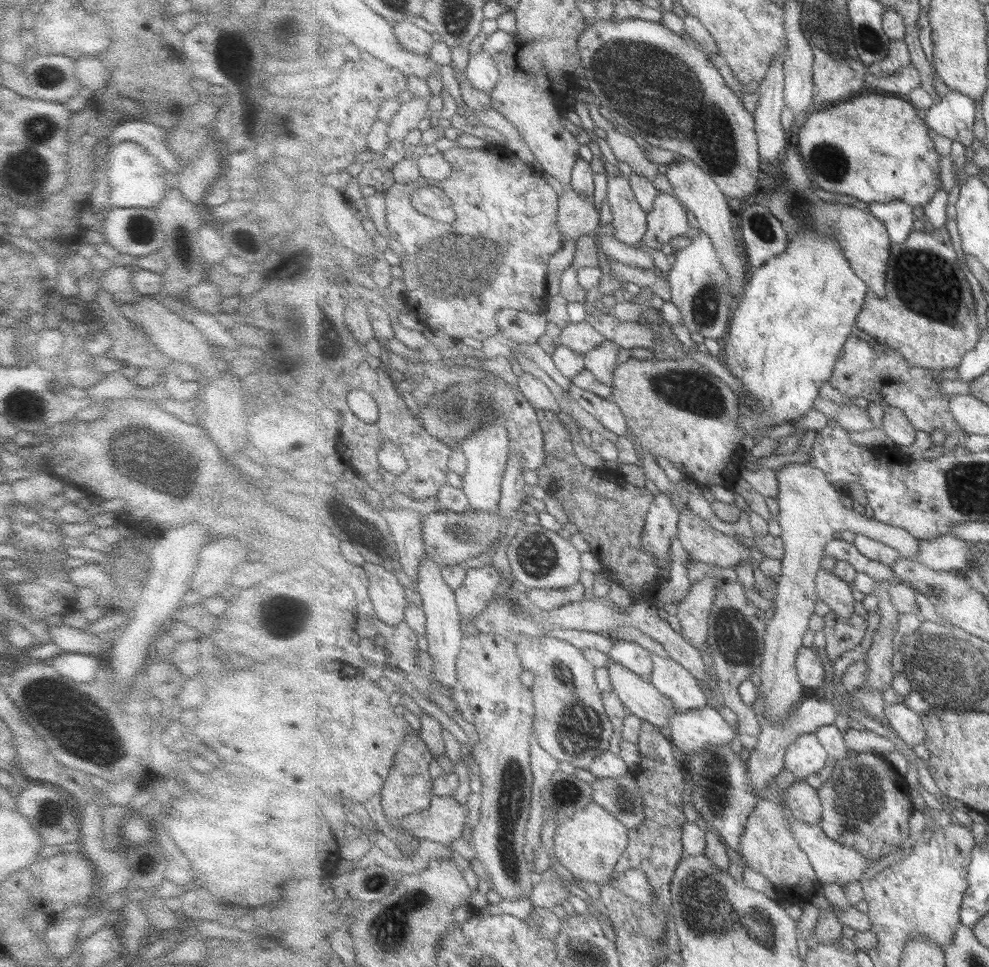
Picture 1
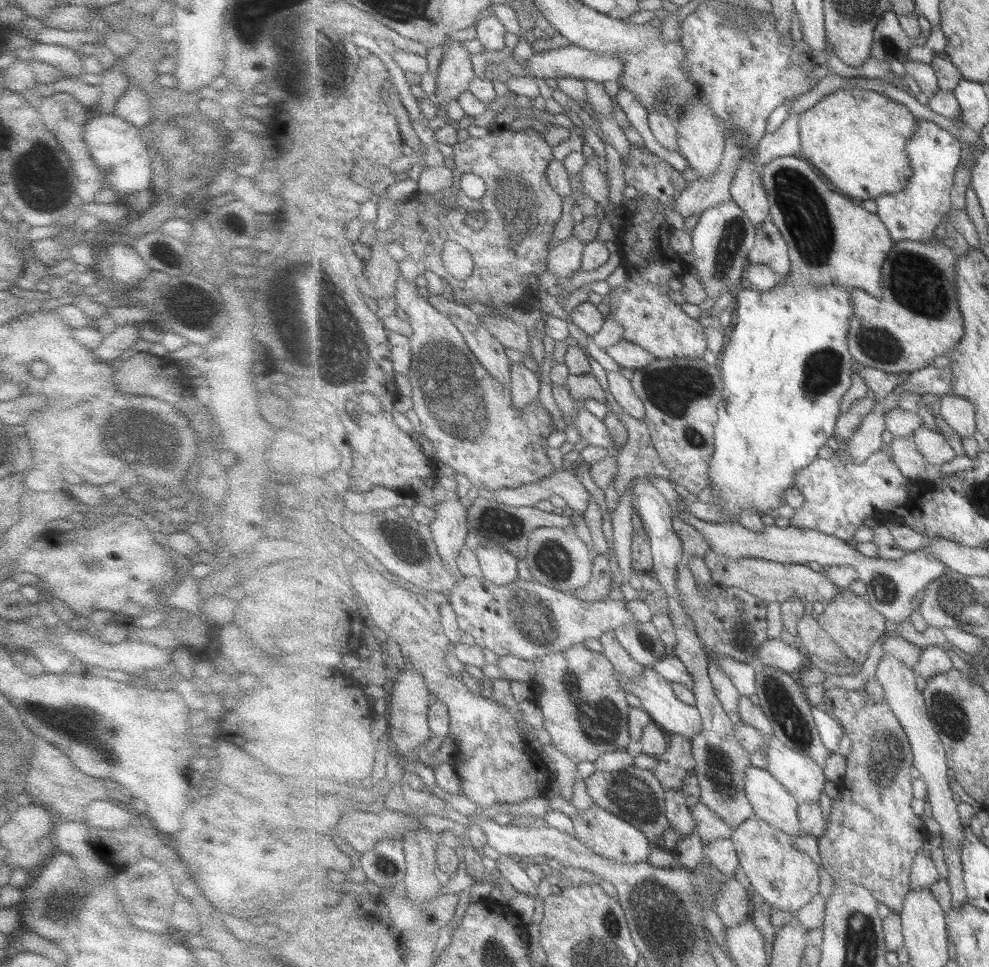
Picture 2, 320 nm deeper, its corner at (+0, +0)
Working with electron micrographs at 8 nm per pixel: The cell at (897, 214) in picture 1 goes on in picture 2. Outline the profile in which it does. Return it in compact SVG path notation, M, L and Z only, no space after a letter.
M919 119L918 130L910 140L907 152L910 153L914 175L902 191L876 198L876 215L881 217L896 242L927 242L927 238L939 224L945 222L952 210L951 189L955 184L958 166L962 163L963 145L951 131L941 128L936 122Z

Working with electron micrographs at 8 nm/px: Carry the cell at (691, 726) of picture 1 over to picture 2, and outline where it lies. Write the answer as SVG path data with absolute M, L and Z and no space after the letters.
M653 667L646 669L644 674L629 678L625 675L619 675L618 679L622 681L622 686L627 693L631 693L641 702L641 708L648 712L653 718L655 724L659 725L666 732L680 734L693 738L702 731L702 713L695 705L685 704L675 695L672 682L669 682L659 671Z

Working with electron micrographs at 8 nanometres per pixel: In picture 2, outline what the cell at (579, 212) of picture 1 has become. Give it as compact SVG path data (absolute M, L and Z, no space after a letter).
M572 235L569 239L560 242L550 250L548 270L559 280L570 278L582 268L584 242Z

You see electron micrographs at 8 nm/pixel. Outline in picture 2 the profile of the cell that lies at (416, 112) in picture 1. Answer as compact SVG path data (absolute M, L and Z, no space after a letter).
M452 37L446 44L439 68L439 81L436 90L428 96L438 109L439 115L445 115L446 106L451 100L457 100L467 92L471 81L476 78L473 72L469 47L459 37Z

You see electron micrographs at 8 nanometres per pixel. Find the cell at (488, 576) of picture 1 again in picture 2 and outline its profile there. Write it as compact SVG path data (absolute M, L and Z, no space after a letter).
M487 541L485 546L479 547L475 552L483 576L492 583L507 585L519 578L519 574L517 574L518 557L507 550L503 550L503 548L499 548L499 544L496 542Z

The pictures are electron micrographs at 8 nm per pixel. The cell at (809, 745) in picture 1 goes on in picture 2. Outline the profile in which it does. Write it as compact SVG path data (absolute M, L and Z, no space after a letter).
M780 738L768 739L766 769L793 793L799 803L819 803L827 778L813 757L789 748Z

